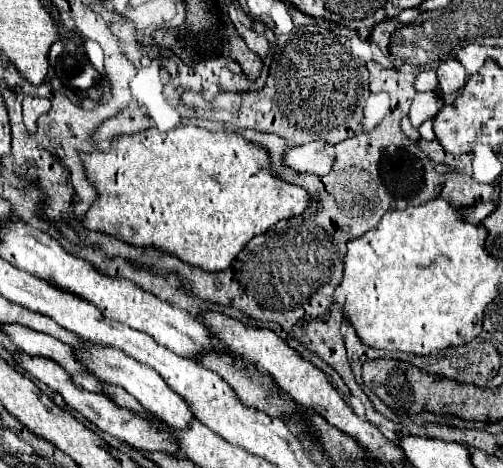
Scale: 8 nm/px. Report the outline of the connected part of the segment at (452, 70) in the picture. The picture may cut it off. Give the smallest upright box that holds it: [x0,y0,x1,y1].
[437,59,467,93]

